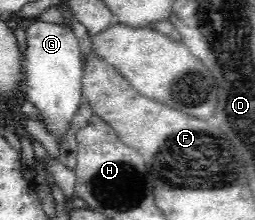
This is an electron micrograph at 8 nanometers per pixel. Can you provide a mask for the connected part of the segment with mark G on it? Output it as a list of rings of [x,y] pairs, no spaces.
[[[33,18],[25,29],[27,48],[24,51],[25,68],[28,77],[28,99],[40,110],[44,116],[42,122],[58,141],[66,134],[70,121],[82,100],[81,80],[82,64],[80,57],[80,41],[73,30],[67,24],[44,22]]]

